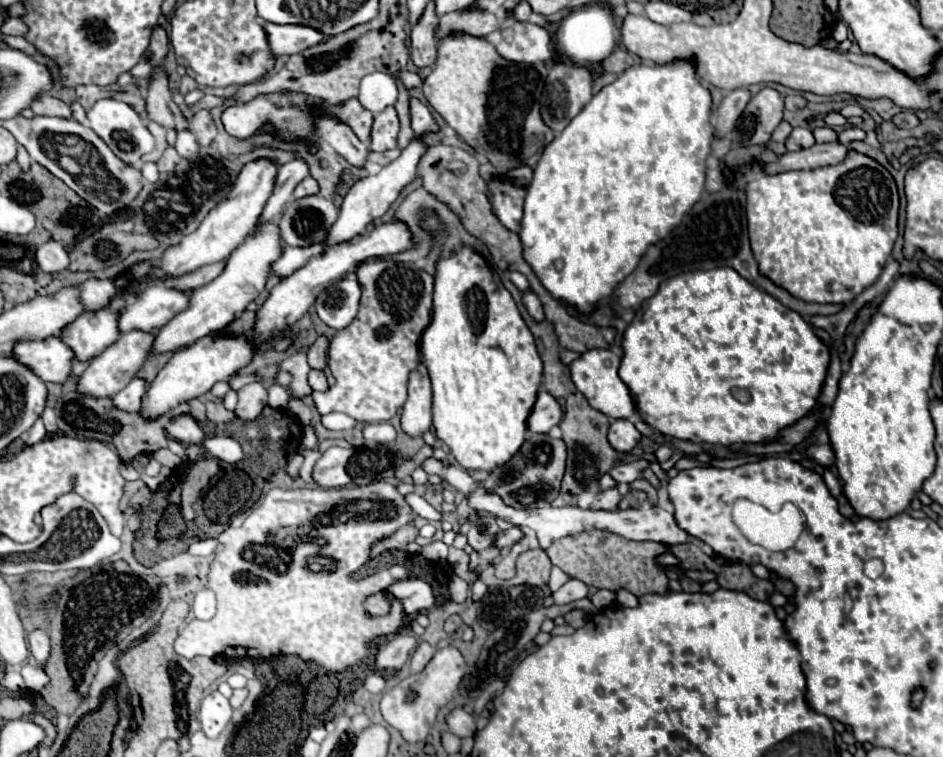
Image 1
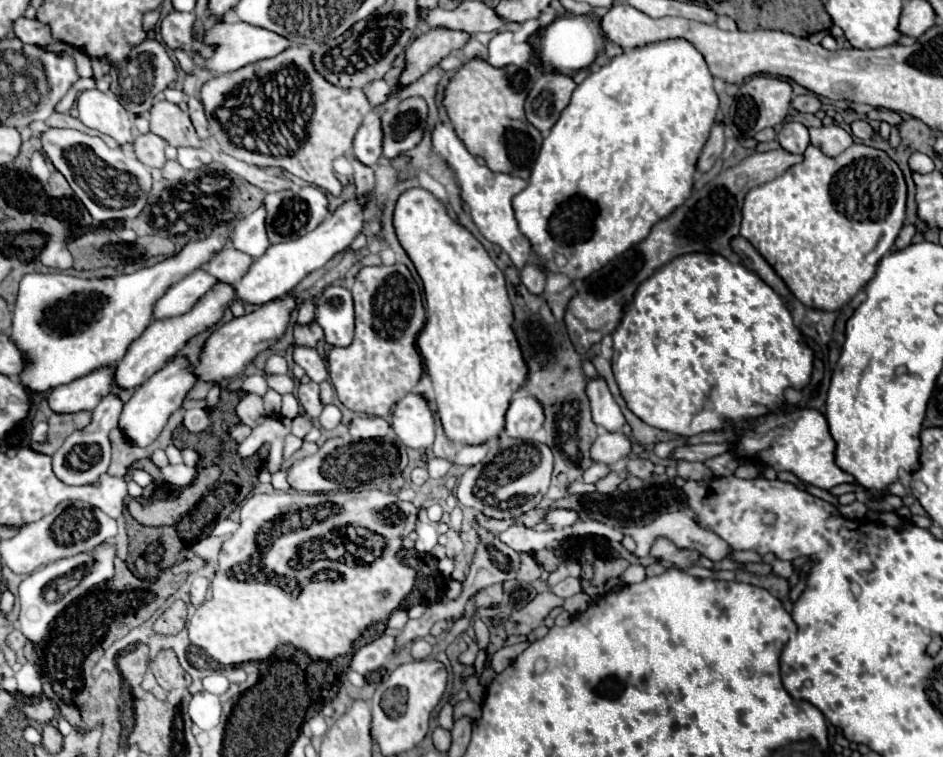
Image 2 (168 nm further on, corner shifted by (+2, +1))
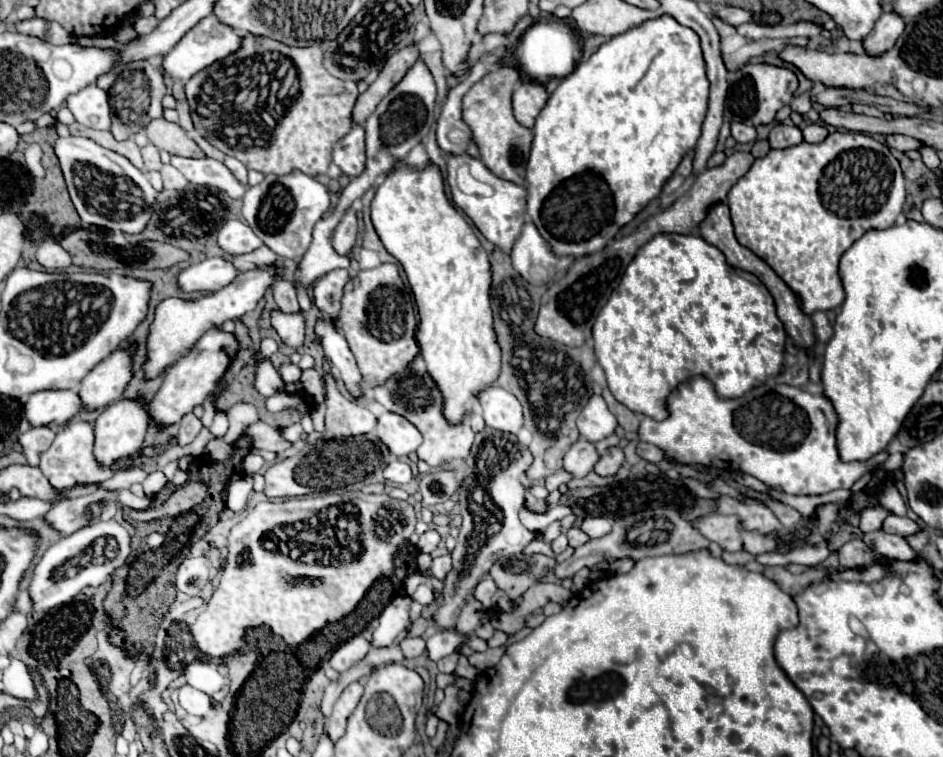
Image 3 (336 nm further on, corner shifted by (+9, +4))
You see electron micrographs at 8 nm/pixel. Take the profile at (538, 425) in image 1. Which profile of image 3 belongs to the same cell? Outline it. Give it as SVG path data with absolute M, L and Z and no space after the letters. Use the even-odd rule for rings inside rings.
M489 386L485 390L481 390L477 394L481 410L483 410L483 418L485 424L489 428L501 430L501 432L511 432L517 434L523 426L523 412L521 412L521 404L519 400L499 388L499 386Z

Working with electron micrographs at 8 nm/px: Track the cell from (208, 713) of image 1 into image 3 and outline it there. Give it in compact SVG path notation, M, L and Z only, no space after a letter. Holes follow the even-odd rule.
M189 684L179 690L179 704L193 716L205 716L211 710L211 698Z

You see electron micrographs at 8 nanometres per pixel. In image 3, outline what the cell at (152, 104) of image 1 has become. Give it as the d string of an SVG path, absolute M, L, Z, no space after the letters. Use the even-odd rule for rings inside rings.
M157 118L155 122L149 122L145 128L147 138L153 146L159 150L165 150L175 156L183 158L203 158L203 150L185 134L185 130L179 124L167 122L165 118Z

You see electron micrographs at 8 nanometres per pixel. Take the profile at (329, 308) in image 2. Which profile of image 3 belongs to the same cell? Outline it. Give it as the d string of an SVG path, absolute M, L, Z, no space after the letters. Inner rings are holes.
M321 320L315 326L319 344L325 352L325 356L331 360L333 366L333 374L339 382L343 382L345 390L355 398L361 400L365 398L365 388L363 388L363 376L357 368L355 356L347 346L347 340L343 338L343 334L337 330L337 326L333 322Z

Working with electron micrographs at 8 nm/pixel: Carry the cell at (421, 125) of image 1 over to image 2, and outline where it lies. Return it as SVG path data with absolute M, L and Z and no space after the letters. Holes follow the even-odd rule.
M438 123L430 135L432 135L434 149L438 151L438 155L442 155L446 159L448 167L454 171L454 175L458 179L460 197L470 207L472 221L478 225L478 229L482 231L482 235L488 241L500 245L510 255L516 269L524 269L524 265L528 263L528 259L532 255L532 249L530 249L530 241L518 229L518 221L516 221L514 209L512 209L512 199L526 187L526 181L506 175L506 173L494 173L488 167L478 165L476 159L468 153L464 143L454 133L454 129L444 123Z

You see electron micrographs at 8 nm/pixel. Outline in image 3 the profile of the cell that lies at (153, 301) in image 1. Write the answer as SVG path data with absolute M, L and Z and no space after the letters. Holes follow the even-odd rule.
M209 258L205 262L193 264L179 274L179 286L185 292L217 292L231 284L241 272L227 258Z

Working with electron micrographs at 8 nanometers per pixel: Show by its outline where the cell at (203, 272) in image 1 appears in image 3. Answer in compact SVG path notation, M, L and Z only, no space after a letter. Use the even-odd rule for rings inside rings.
M261 246L259 250L251 252L251 254L241 254L239 258L231 258L231 262L235 262L235 266L239 266L241 272L245 270L257 270L257 268L265 268L265 266L273 266L277 262L277 254L273 250L269 250L267 246Z

